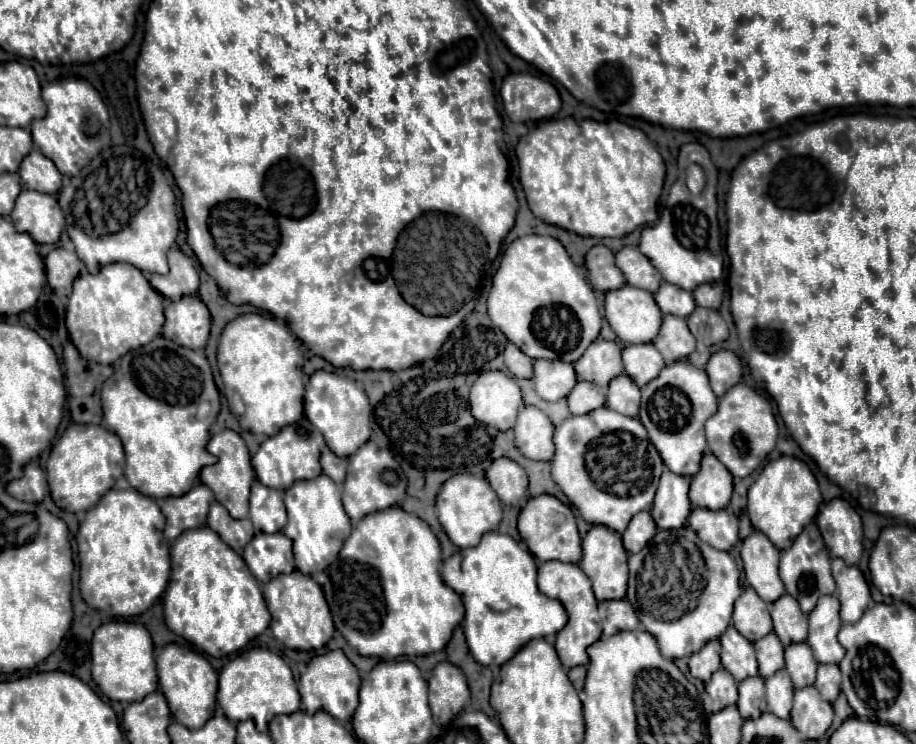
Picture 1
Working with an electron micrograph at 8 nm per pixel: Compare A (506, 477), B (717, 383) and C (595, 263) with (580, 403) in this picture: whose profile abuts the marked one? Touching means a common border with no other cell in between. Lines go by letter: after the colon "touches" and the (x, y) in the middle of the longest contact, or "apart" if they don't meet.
A: apart
B: apart
C: apart

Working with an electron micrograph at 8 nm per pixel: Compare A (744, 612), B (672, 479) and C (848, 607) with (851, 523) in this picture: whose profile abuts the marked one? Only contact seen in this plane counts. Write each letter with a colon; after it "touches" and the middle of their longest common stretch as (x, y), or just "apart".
A: apart
B: apart
C: touches (843, 561)

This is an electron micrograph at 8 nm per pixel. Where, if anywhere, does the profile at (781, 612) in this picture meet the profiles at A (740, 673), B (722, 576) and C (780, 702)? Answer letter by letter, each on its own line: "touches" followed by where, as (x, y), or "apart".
A: apart
B: apart
C: apart

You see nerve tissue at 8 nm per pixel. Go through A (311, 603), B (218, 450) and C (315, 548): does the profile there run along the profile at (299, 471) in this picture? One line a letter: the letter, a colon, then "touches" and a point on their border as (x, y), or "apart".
A: apart
B: touches (253, 467)
C: touches (303, 480)

